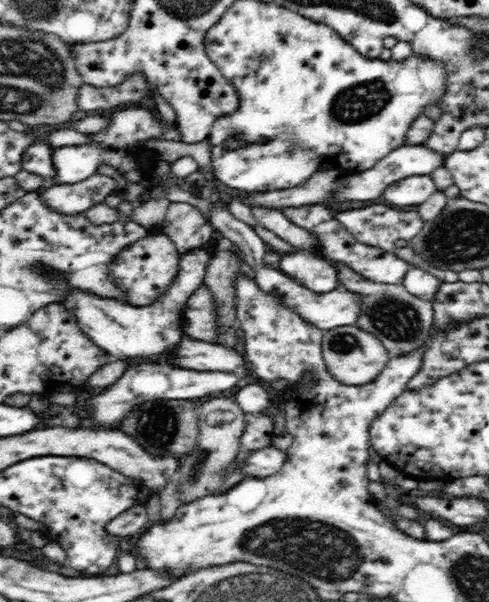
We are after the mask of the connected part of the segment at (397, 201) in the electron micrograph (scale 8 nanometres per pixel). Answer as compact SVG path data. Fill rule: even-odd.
M429 174L421 176L411 176L409 179L397 181L389 185L381 194L381 199L399 207L405 205L419 205L421 201L427 201L436 190L436 185Z

